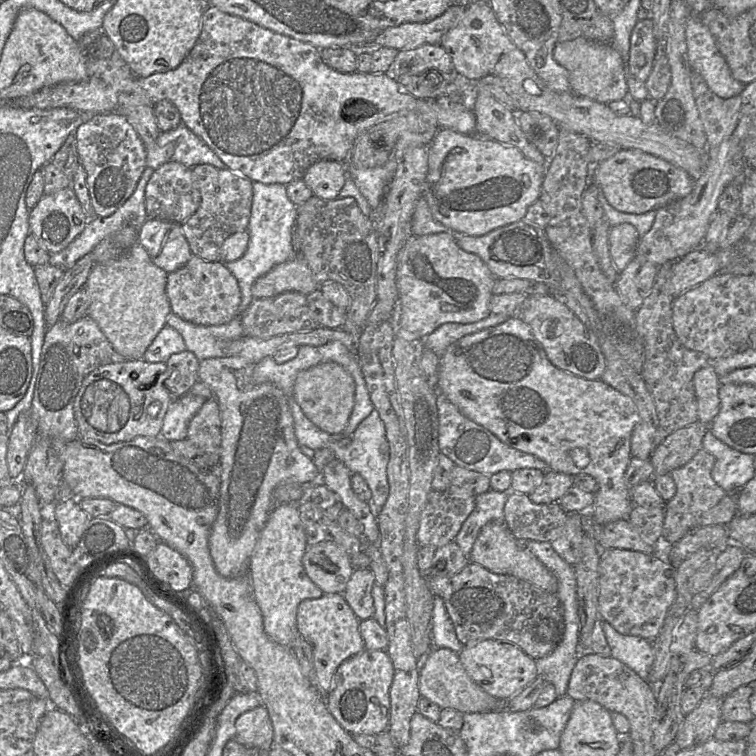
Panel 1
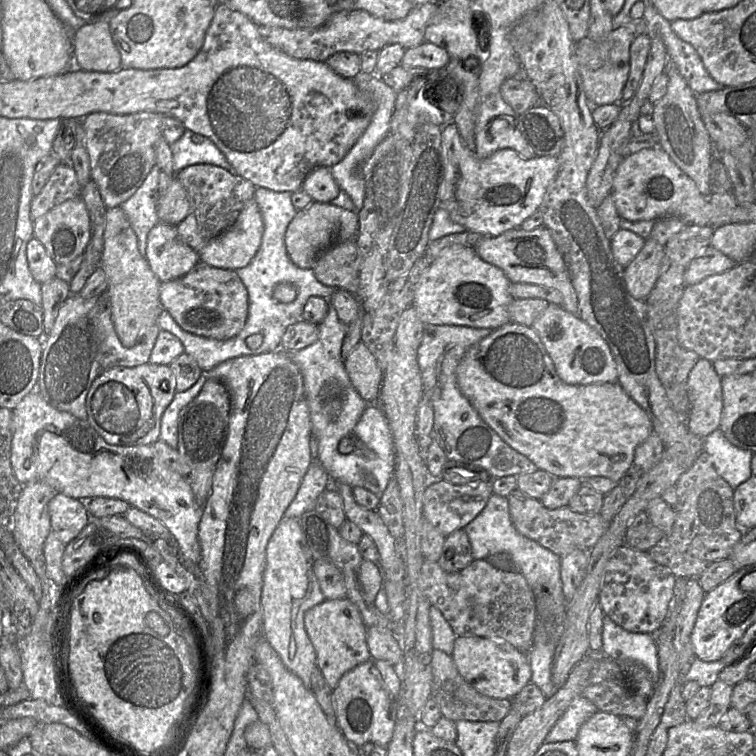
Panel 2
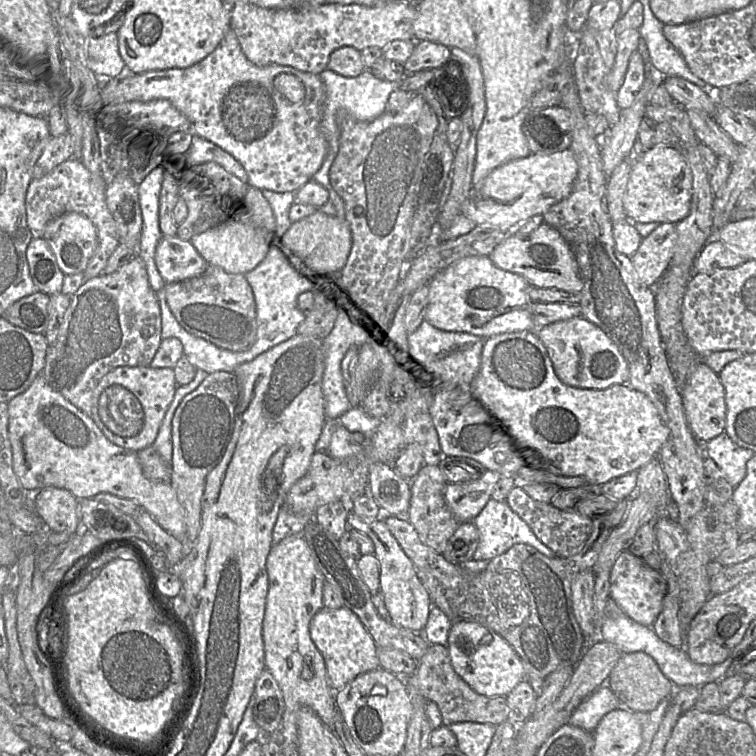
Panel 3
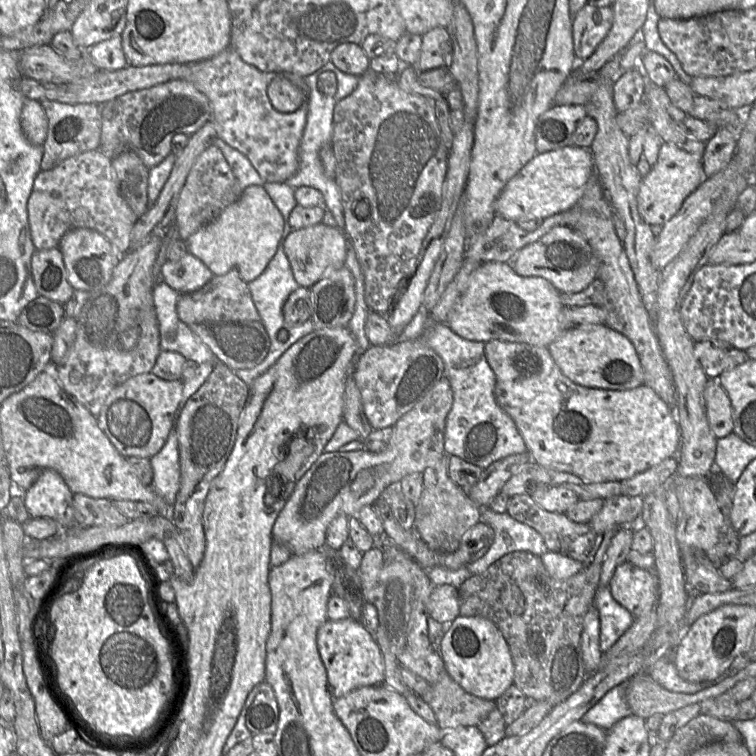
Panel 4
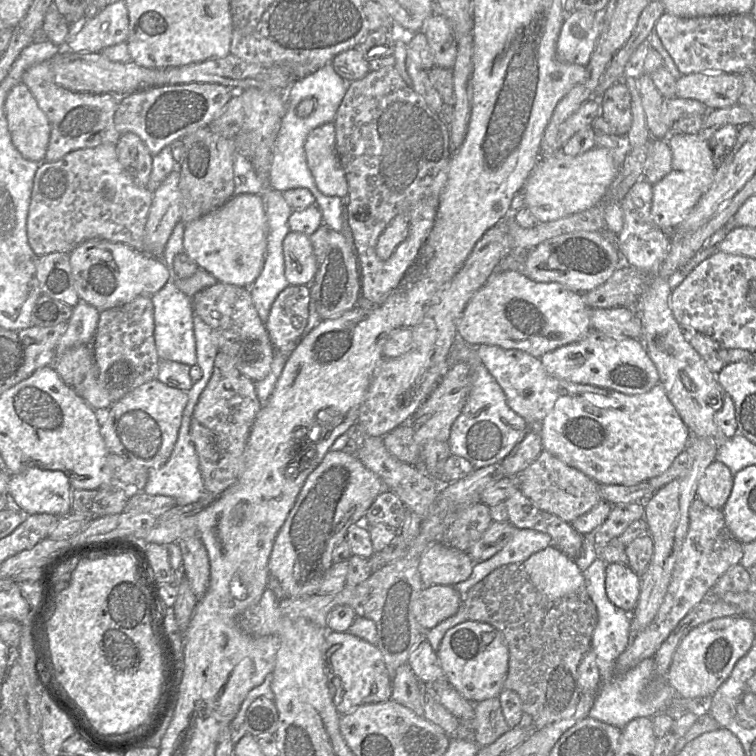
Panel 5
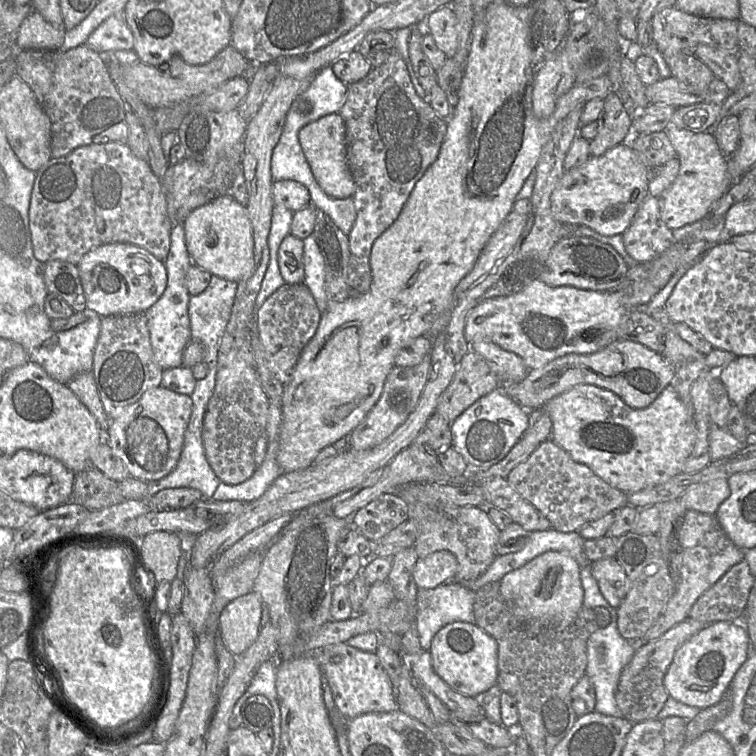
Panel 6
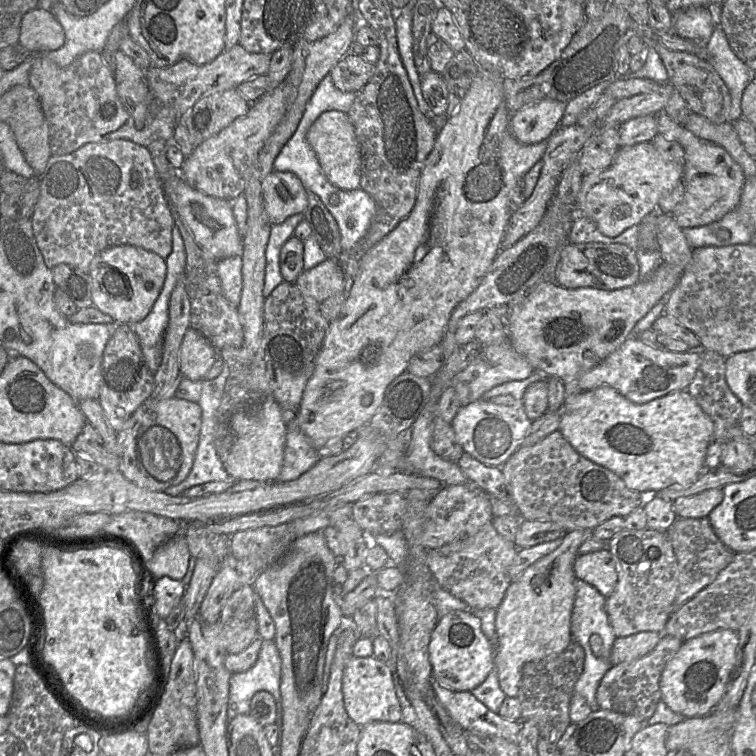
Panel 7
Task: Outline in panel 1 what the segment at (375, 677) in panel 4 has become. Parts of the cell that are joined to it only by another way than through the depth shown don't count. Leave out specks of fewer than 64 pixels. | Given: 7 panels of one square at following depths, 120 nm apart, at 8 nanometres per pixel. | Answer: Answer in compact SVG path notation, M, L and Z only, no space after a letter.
M323 594L318 599L303 600L297 609L299 634L313 647L314 667L320 692L325 696L331 690L333 677L343 661L365 649L360 633L360 619L342 594Z

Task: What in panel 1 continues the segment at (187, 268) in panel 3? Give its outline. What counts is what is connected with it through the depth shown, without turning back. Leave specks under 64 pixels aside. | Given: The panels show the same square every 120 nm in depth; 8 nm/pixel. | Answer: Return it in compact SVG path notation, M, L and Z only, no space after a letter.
M148 218L140 229L138 242L166 273L184 266L193 256L181 224L176 222Z

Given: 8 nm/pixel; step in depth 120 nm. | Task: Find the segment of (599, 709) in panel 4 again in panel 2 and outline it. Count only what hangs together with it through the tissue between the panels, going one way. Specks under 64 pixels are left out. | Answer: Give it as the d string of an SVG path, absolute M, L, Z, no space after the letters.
M581 695L574 698L547 734L544 743L575 741L582 724L597 711L597 707L587 698Z

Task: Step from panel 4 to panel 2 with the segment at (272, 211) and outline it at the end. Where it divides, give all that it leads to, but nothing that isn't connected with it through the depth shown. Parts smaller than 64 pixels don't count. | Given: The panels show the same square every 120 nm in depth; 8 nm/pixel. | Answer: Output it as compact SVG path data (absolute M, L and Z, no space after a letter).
M255 200L247 202L235 224L223 234L205 245L198 255L200 261L213 267L237 270L247 266L258 252L264 234L264 221L260 208Z

